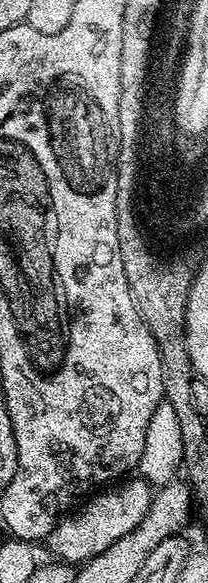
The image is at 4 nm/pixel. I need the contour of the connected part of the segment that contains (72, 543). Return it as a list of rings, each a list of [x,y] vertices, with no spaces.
[[[143,478],[135,479],[125,479],[107,490],[97,491],[95,495],[88,498],[93,498],[93,500],[85,499],[79,507],[69,511],[46,538],[46,545],[48,544],[49,550],[56,555],[53,557],[65,564],[79,566],[93,560],[98,554],[102,554],[102,550],[114,546],[114,542],[118,542],[118,538],[130,534],[130,530],[134,530],[138,526],[138,522],[142,522],[142,518],[146,518],[146,510],[150,510],[154,495],[153,485]]]

